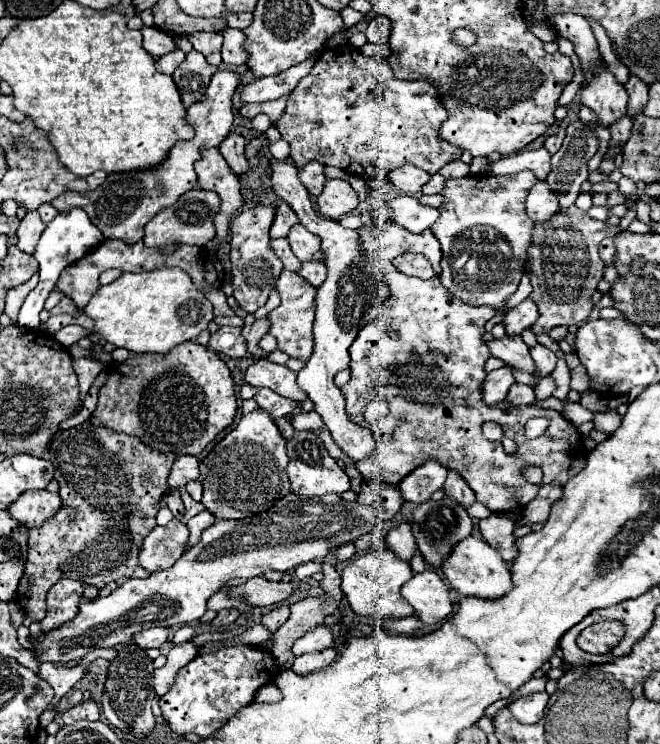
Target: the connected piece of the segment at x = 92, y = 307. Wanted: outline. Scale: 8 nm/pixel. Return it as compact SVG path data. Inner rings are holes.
M160 268L140 274L122 272L112 284L100 286L82 312L94 320L90 332L98 334L104 342L130 352L158 354L166 354L174 346L194 340L214 320L212 304L180 268Z

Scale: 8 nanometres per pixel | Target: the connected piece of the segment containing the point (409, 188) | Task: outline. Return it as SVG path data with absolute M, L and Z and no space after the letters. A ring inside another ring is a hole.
M404 164L396 170L392 170L392 174L390 174L392 184L404 192L410 192L410 194L420 192L420 188L428 182L428 178L430 178L428 172L420 170L418 166L412 166L412 164Z

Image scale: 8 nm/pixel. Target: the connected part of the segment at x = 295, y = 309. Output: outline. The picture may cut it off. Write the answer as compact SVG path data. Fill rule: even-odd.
M282 270L278 282L276 282L276 290L280 294L280 306L274 308L268 314L270 320L270 334L276 336L278 340L278 348L282 352L286 352L290 358L298 358L298 360L308 360L312 356L312 346L314 346L314 338L312 338L312 322L314 322L314 298L316 298L316 288L308 286L308 282L304 282L304 278L300 278L296 272L288 272Z

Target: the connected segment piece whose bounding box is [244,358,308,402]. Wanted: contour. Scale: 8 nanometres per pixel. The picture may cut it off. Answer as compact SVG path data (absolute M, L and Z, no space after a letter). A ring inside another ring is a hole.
M266 358L256 360L244 374L244 380L256 388L272 388L278 394L296 400L296 402L304 402L308 400L308 394L304 394L304 390L300 390L300 386L296 384L296 372L292 372L290 368L286 368L284 364L274 364Z

